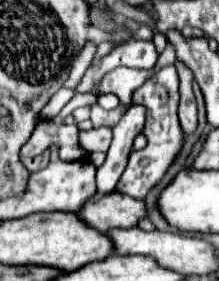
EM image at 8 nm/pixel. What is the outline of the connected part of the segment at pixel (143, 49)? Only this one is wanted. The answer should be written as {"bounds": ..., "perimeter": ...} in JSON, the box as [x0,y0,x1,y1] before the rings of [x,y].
{"bounds":[77,39,159,93],"perimeter":[[[129,39],[123,45],[111,49],[105,57],[101,57],[99,61],[93,63],[87,69],[81,83],[77,85],[77,91],[87,93],[87,89],[91,89],[97,81],[101,81],[107,71],[113,71],[115,67],[121,67],[121,65],[123,67],[135,67],[135,69],[151,69],[155,65],[157,57],[159,55],[157,55],[155,45],[151,41]]]}

